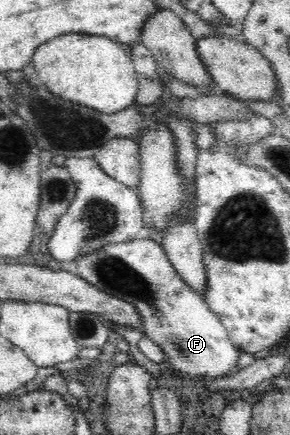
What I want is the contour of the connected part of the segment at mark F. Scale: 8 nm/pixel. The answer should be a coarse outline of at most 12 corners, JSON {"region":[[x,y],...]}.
{"region":[[143,235],[66,267],[132,303],[181,377],[241,351],[164,248]]}

